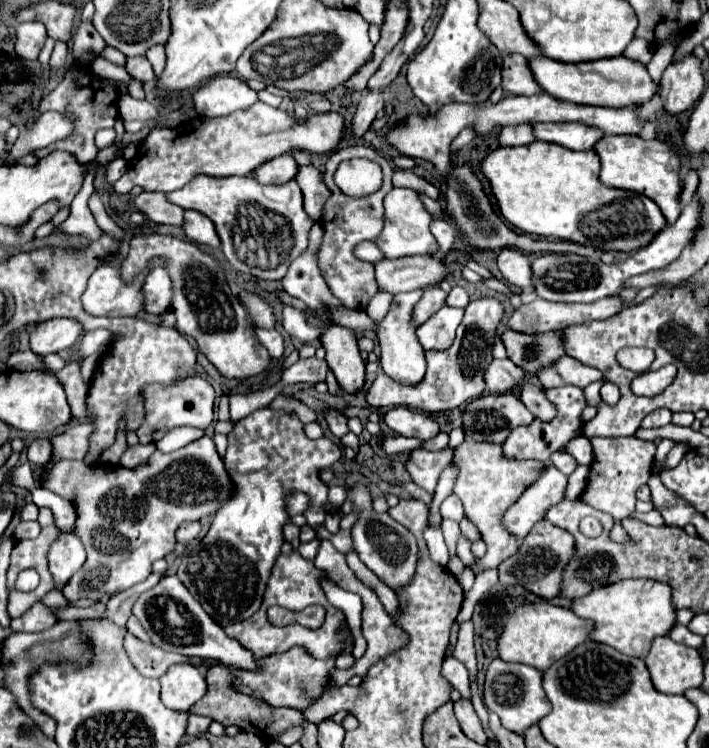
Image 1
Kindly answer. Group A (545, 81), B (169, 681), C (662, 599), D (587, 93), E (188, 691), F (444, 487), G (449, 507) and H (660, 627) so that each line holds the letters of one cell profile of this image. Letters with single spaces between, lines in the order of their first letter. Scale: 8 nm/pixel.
A D
B E
C H
F
G

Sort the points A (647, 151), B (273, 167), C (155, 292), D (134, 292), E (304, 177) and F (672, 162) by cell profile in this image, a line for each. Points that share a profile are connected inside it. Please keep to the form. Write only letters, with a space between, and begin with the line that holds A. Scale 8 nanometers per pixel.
A F
B
C
D
E

